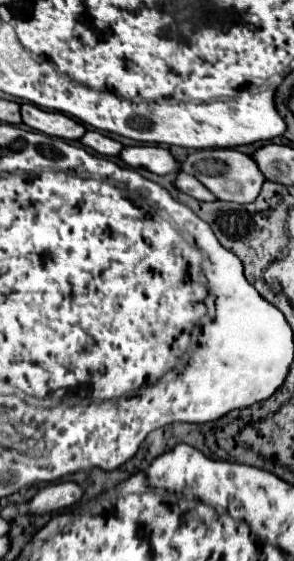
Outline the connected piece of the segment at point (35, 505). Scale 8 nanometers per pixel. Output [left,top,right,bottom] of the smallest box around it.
[29,481,85,515]

